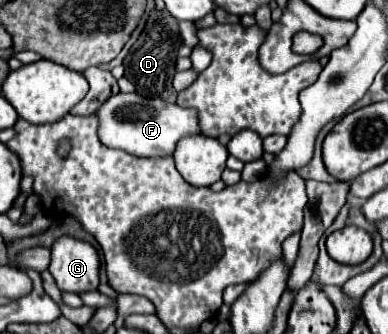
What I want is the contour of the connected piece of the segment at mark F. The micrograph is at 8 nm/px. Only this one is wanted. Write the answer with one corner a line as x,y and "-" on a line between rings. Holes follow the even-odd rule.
118,92
110,96
98,110
98,138
108,148
120,148
134,156
166,156
172,154
176,142
186,134
200,132
196,110
168,104
162,98
144,98
140,94
-
132,108
132,116
130,116

